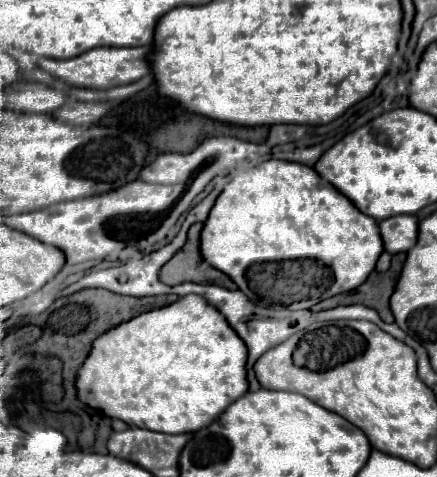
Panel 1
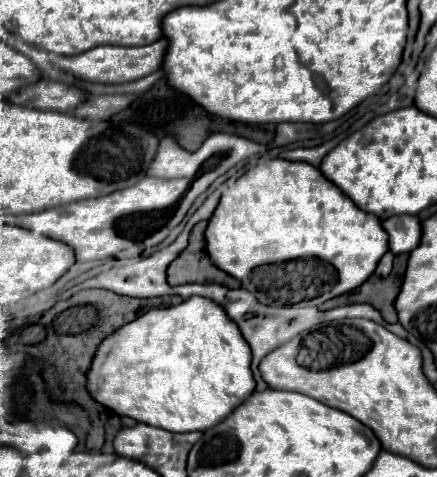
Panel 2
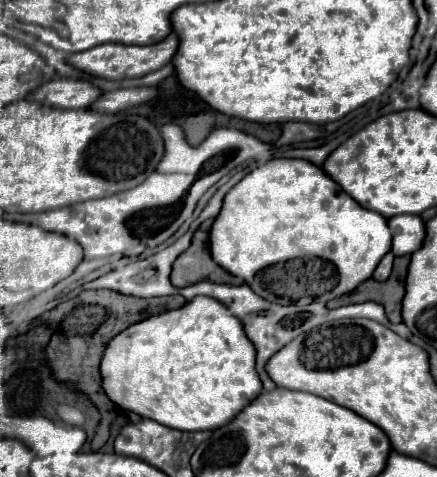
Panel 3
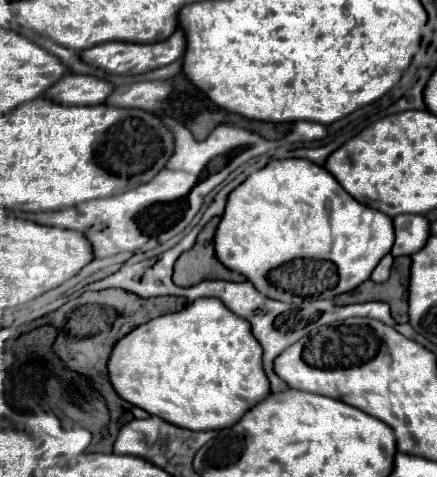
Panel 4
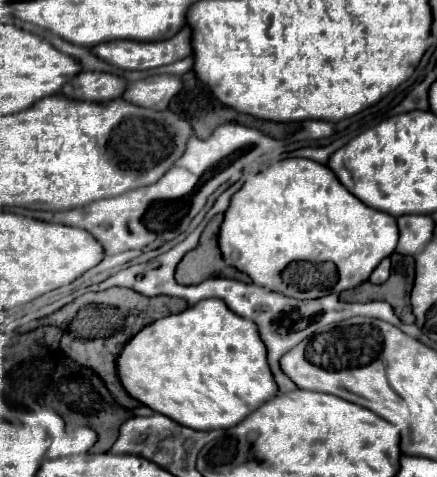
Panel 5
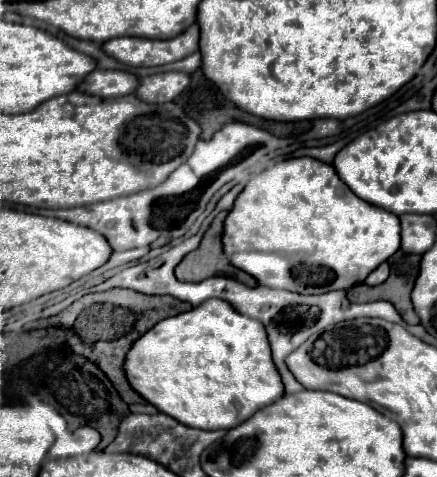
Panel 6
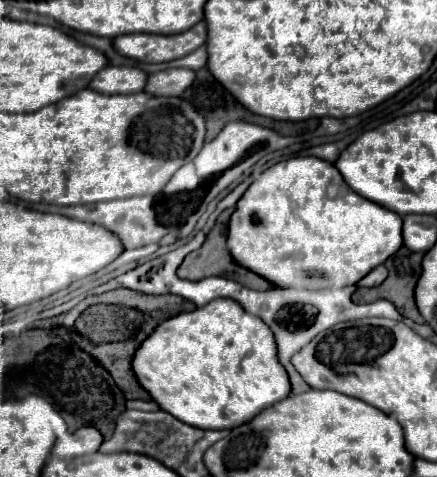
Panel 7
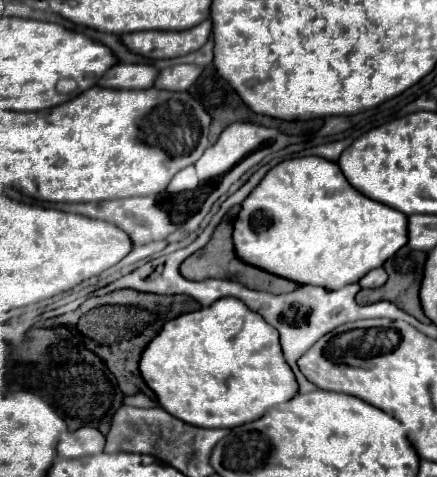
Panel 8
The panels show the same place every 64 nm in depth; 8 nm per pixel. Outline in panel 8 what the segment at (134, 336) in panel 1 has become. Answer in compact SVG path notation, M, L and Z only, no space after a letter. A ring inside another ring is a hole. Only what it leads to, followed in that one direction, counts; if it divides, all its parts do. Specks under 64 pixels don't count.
M220 298L208 308L166 322L160 334L144 350L140 372L168 414L202 428L234 428L236 424L258 420L268 408L298 394L298 382L284 360L278 332L238 298Z

